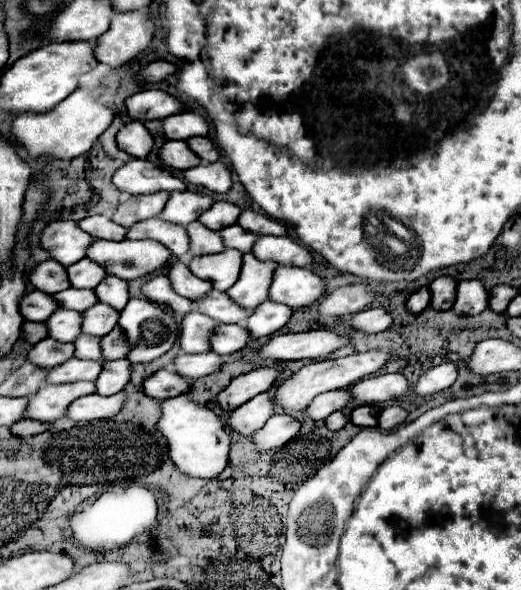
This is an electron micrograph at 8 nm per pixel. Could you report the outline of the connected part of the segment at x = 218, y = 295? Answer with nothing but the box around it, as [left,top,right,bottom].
[192,290,252,326]

